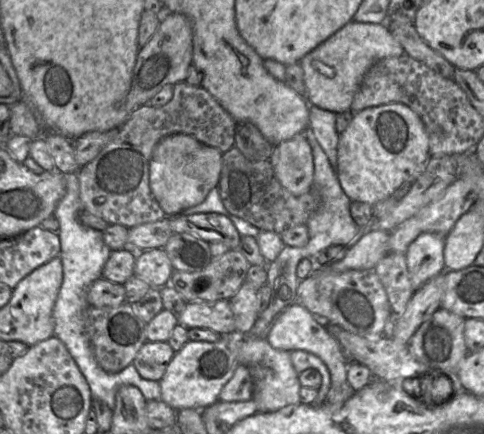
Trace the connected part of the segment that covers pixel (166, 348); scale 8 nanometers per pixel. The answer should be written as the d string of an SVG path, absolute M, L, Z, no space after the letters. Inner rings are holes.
M146 341L138 351L132 364L142 378L160 381L174 354L174 350L167 341Z

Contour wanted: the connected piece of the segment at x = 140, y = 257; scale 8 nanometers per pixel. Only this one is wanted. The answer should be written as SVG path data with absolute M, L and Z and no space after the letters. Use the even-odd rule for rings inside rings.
M163 248L138 251L134 274L154 288L169 284L175 272L168 254Z

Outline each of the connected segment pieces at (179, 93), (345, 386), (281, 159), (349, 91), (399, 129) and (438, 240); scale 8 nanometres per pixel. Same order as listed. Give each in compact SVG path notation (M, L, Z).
M185 81L176 83L173 85L173 96L170 101L159 107L145 104L131 112L119 128L116 137L91 162L79 169L77 174L83 209L108 224L123 225L128 229L162 220L167 216L153 196L149 185L149 162L157 143L168 135L183 133L225 153L234 146L235 127L236 122L232 116L202 86L192 86Z
M296 301L277 317L268 331L267 340L273 348L278 350L289 352L303 350L318 356L329 370L331 385L337 386L342 390L345 403L355 393L347 379L347 366L349 361L346 359L340 344L330 334L326 325L306 307Z
M304 134L273 146L269 161L284 189L293 195L309 192L314 181L312 148Z
M351 21L306 54L300 61L309 104L335 114L351 110L351 104L367 71L379 60L405 52L384 23Z
M402 103L369 107L354 113L352 121L339 136L337 176L343 191L352 202L373 206L390 197L403 184L413 183L423 173L430 158L428 134L416 112Z
M433 233L420 234L408 247L405 257L415 291L446 270L444 247L445 238Z

